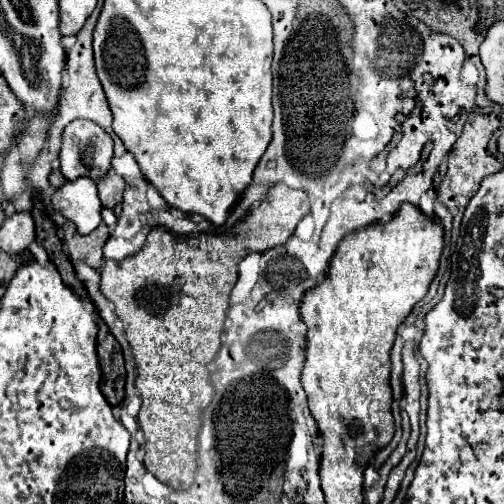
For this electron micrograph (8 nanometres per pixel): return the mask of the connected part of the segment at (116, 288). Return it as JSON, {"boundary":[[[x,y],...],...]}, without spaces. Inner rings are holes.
{"boundary":[[[278,182],[274,184],[270,190],[268,190],[268,196],[260,202],[258,208],[252,208],[246,218],[242,222],[238,222],[230,234],[198,234],[198,236],[190,236],[190,238],[184,238],[184,236],[178,236],[166,228],[152,228],[144,246],[134,252],[132,256],[124,258],[124,260],[106,260],[100,268],[100,276],[102,276],[102,282],[100,282],[100,292],[114,304],[114,312],[116,316],[122,320],[124,324],[124,332],[126,332],[126,340],[130,342],[132,350],[134,350],[134,358],[136,358],[136,368],[138,368],[138,376],[136,376],[136,388],[140,392],[140,398],[142,398],[142,408],[138,412],[138,426],[140,430],[144,432],[144,466],[148,472],[152,472],[160,482],[168,484],[170,488],[188,488],[192,482],[194,482],[194,474],[196,474],[196,436],[198,436],[198,430],[200,430],[200,414],[202,410],[210,404],[212,396],[214,396],[214,388],[210,384],[210,372],[208,372],[208,364],[214,360],[218,348],[220,348],[220,334],[222,334],[222,328],[224,328],[224,318],[226,318],[226,308],[228,308],[228,298],[230,298],[230,292],[238,280],[238,262],[250,254],[250,252],[264,252],[268,248],[274,248],[274,246],[280,246],[284,244],[290,234],[294,232],[296,224],[310,212],[310,200],[308,200],[308,194],[304,190],[294,190],[294,188],[288,188],[286,184]]]}

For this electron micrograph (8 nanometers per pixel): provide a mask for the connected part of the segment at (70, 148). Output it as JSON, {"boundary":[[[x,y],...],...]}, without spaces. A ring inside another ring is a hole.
{"boundary":[[[76,120],[64,130],[60,150],[60,170],[66,180],[90,176],[98,180],[106,174],[112,160],[112,138],[94,122]]]}

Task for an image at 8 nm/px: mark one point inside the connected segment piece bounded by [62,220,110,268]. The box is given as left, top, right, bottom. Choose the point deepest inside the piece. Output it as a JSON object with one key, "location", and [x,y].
{"location":[88,249]}

